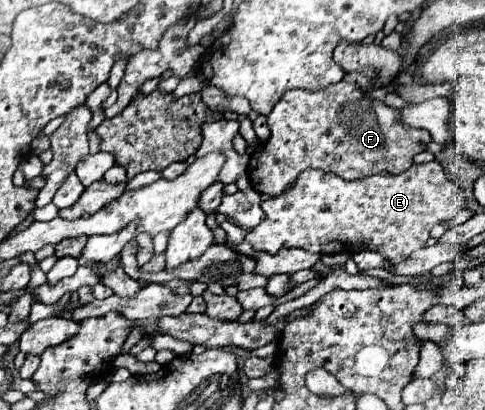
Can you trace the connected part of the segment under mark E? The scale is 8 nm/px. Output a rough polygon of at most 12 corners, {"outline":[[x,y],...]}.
{"outline":[[437,161],[345,181],[317,169],[261,203],[277,255],[397,265],[465,209]]}

